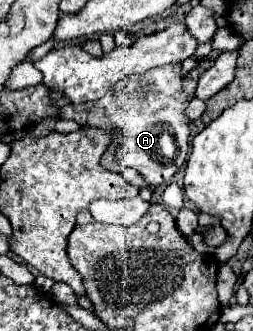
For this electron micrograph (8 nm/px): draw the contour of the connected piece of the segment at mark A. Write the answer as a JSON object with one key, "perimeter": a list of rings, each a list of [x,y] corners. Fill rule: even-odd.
{"perimeter":[[[200,58],[198,66],[186,76],[182,76],[182,66],[176,64],[158,66],[144,74],[122,78],[114,88],[110,88],[110,92],[106,92],[106,96],[80,106],[68,104],[60,114],[66,120],[76,120],[80,126],[92,126],[92,122],[96,122],[94,126],[104,130],[116,128],[116,136],[120,138],[116,150],[118,162],[126,168],[138,170],[148,184],[162,186],[170,182],[188,156],[190,120],[184,110],[194,98],[198,76],[210,68],[210,64],[210,58]]]}

